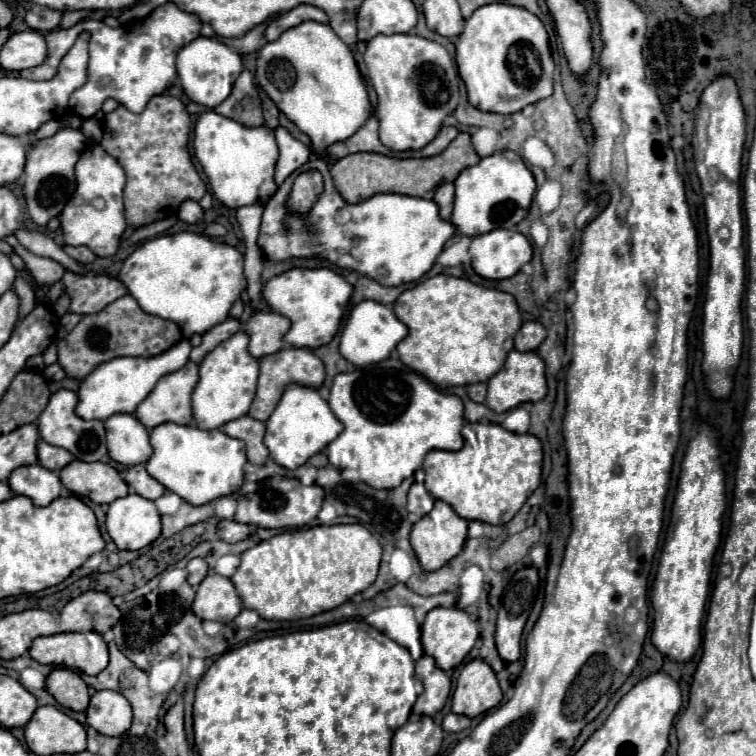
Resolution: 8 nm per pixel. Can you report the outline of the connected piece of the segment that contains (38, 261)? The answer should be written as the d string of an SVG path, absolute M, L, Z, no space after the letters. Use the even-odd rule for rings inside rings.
M9 236L9 238L5 238L5 240L7 240L7 242L19 252L19 256L25 260L25 264L27 264L27 268L31 270L31 274L35 276L37 284L51 286L51 284L55 284L55 282L61 280L65 268L63 268L59 262L49 260L49 258L39 258L39 256L31 254L31 252L29 252L27 248L23 248L13 236Z

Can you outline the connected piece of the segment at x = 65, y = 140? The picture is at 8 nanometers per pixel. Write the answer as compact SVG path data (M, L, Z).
M61 128L55 136L39 140L35 146L29 148L27 164L25 164L25 184L23 194L27 202L27 210L31 214L31 220L39 226L45 226L51 218L55 218L65 202L75 192L75 174L73 168L81 156L81 148L85 148L87 138L81 130L73 128Z

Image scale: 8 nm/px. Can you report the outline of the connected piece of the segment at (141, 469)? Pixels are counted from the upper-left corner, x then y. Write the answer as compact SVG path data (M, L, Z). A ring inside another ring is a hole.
M137 464L137 466L129 468L125 474L125 482L129 484L129 488L135 494L139 494L147 500L157 500L165 492L165 486L159 484L153 476L149 476L149 472L145 470L145 464Z

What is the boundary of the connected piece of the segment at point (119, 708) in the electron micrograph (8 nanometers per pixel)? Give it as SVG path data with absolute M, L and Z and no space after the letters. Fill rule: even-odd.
M97 691L85 710L87 724L105 736L121 736L131 726L131 705L119 692Z

